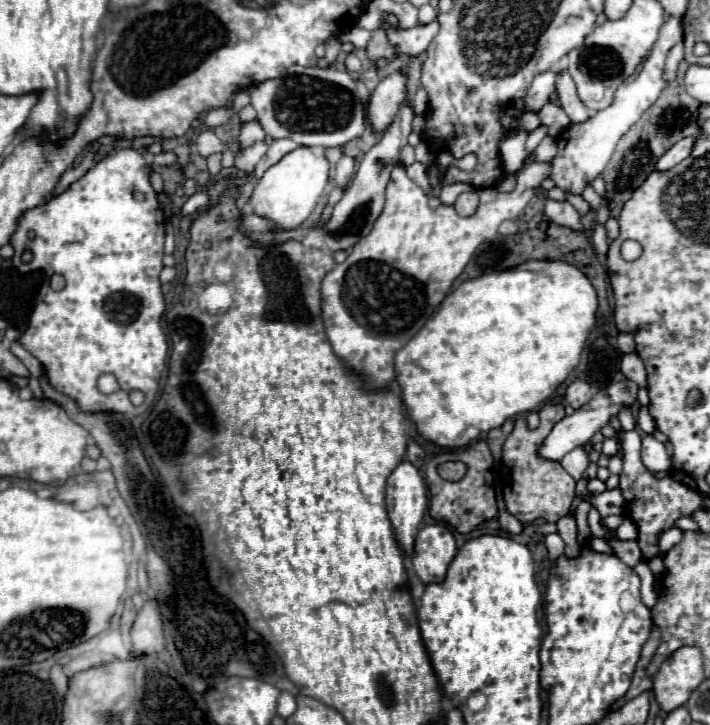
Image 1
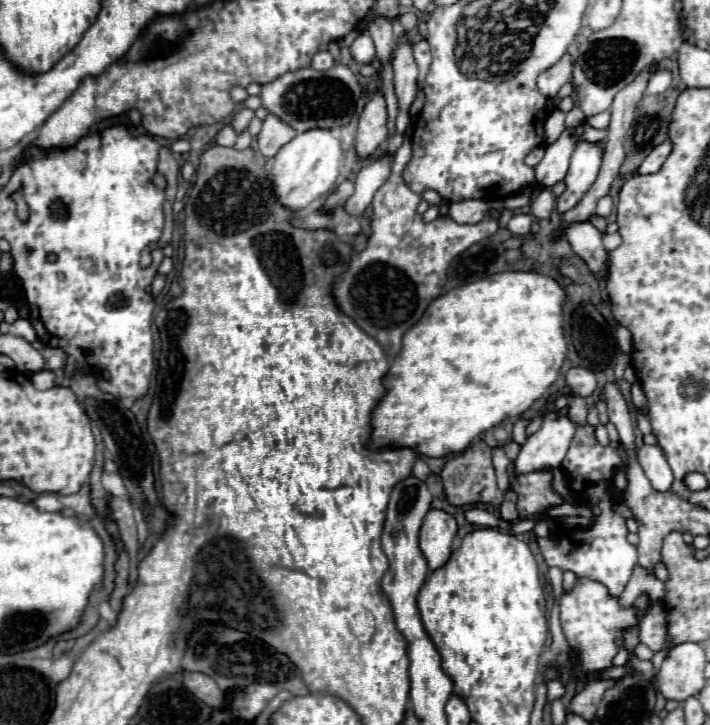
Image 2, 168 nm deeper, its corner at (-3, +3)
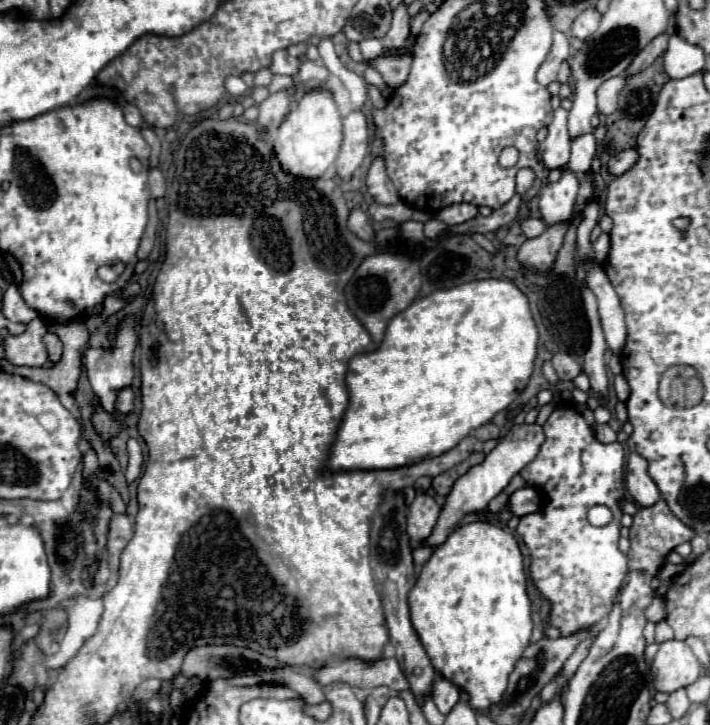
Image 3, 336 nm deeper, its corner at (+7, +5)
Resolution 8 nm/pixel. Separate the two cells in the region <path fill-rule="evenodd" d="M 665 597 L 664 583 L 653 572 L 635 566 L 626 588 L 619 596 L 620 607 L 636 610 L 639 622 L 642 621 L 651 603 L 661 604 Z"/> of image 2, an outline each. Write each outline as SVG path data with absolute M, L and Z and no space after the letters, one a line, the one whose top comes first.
M635 566L628 585L626 585L622 595L619 596L620 607L625 609L633 607L633 602L636 601L642 593L649 595L651 603L661 604L665 597L664 583L661 582L653 572Z
M642 593L642 595L638 596L636 601L633 602L633 608L636 610L639 622L641 622L644 618L644 615L646 615L646 611L648 610L650 605L651 599L646 593Z

